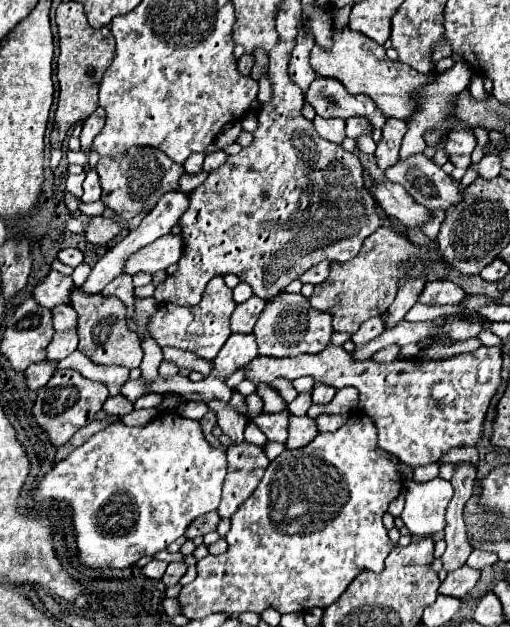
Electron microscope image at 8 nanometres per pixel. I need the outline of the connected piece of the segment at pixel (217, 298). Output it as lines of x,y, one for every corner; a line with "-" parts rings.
213,277
203,293
203,299
197,307
175,307
173,303
159,303
155,315
149,319
149,335
157,341
159,347
175,347
183,351
197,353
199,357
211,361
219,353
219,349
225,345
225,341
231,335
229,329
229,317
235,309
233,293
225,285
223,277

